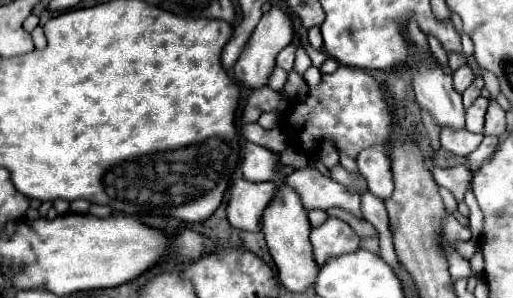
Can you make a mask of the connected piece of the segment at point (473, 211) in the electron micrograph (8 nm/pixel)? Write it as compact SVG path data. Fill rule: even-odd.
M471 184L465 194L464 202L467 204L470 211L469 228L472 233L472 239L479 240L483 235L484 218L483 218L482 211L478 206L476 198L473 195Z

